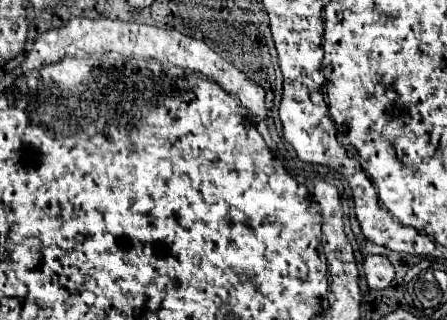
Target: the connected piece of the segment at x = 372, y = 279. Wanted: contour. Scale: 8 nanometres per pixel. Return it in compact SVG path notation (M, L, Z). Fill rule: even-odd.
M367 255L363 261L363 273L371 289L387 289L395 279L395 269L385 255Z

